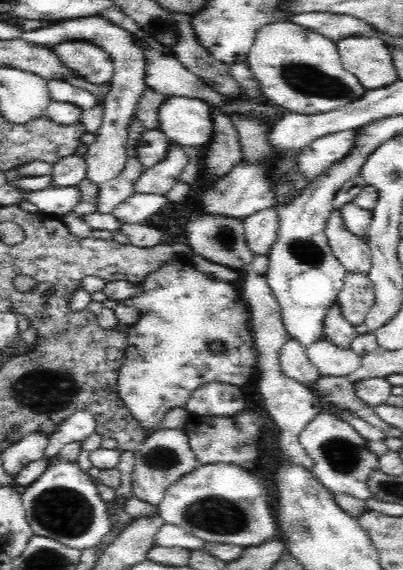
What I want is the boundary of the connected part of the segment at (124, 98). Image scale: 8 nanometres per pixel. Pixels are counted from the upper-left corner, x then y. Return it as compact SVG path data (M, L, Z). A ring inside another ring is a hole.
M99 16L64 20L64 22L52 24L48 28L40 28L34 31L22 32L17 38L32 46L43 46L53 49L62 42L68 40L81 40L89 42L98 49L102 49L113 62L113 77L109 82L108 92L105 96L101 125L97 130L96 142L88 145L85 156L88 160L87 178L98 185L119 178L126 169L128 163L127 152L127 124L131 116L135 114L135 108L146 90L144 84L144 61L142 53L132 44L130 32L126 32Z

